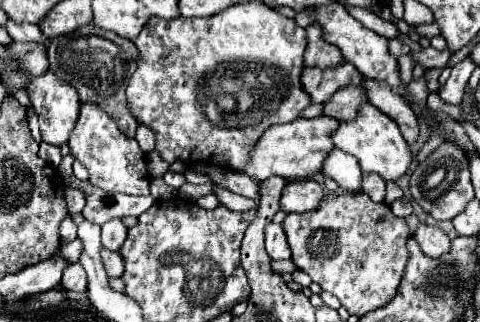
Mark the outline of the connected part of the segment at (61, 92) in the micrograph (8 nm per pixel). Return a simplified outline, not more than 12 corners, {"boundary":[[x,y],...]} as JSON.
{"boundary":[[52,71],[26,87],[46,143],[62,145],[80,99]]}

